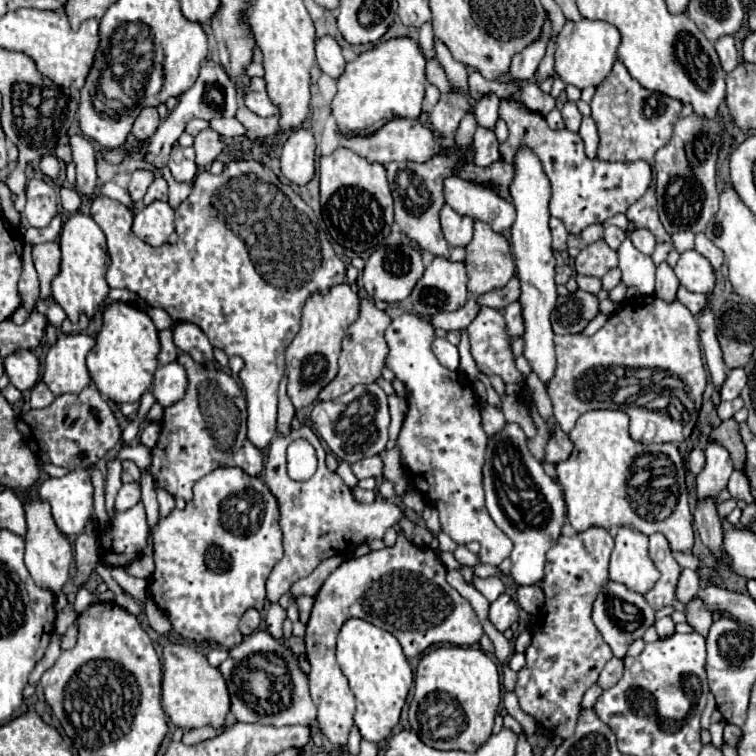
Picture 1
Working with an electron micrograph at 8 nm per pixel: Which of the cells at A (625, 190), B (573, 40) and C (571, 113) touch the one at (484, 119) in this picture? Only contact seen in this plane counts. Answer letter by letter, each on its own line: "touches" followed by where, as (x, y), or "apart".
A: touches (498, 108)
B: apart
C: apart

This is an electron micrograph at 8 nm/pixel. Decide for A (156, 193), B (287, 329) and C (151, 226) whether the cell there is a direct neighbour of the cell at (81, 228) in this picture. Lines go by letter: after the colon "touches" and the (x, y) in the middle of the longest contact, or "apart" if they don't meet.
A: apart
B: touches (106, 246)
C: apart

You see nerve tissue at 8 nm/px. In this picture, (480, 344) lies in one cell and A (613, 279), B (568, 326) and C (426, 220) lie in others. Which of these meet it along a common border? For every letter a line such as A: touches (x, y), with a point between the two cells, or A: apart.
A: apart
B: apart
C: apart

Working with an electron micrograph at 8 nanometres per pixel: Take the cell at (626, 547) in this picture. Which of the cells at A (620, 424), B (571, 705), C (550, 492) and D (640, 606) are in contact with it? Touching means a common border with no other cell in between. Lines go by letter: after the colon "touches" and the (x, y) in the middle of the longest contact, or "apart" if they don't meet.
A: touches (634, 529)
B: touches (610, 556)
C: apart
D: touches (626, 586)

